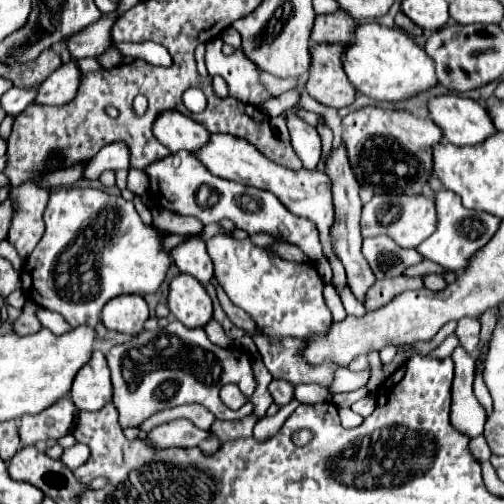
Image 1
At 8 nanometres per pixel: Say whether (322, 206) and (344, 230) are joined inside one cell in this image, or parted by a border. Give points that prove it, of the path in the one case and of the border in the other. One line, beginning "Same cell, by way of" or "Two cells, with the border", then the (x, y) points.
Two cells, with the border (325, 172), (329, 174), (333, 182), (333, 201), (336, 207), (336, 223), (332, 228), (332, 242), (345, 268), (349, 285)

